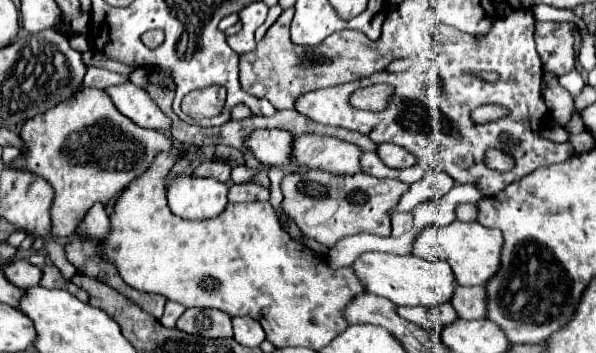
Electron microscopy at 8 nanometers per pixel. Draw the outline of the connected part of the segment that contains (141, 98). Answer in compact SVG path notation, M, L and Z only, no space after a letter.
M133 82L109 86L105 88L105 92L111 96L117 110L127 118L131 118L135 124L143 128L163 130L163 132L169 130L171 120L159 110L159 106L151 100L151 96L143 88L135 86Z

